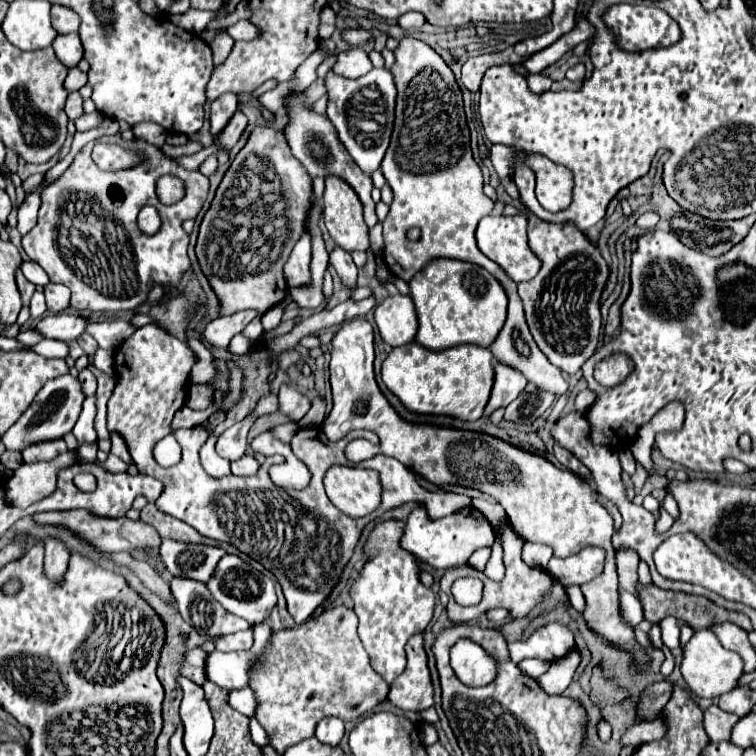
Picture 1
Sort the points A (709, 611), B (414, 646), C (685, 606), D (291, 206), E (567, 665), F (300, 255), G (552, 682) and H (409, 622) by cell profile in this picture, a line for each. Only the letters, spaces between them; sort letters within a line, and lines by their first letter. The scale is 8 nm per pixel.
A C
B
D
E G
F
H

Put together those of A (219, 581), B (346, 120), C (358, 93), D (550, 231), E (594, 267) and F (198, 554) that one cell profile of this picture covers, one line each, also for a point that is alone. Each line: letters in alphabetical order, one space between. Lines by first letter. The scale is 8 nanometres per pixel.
A
B C
D E
F

